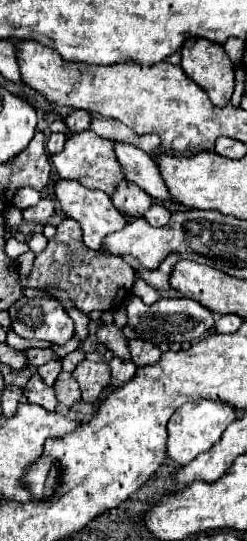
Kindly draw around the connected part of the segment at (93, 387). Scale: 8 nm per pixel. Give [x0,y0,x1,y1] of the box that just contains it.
[72,360,110,404]

